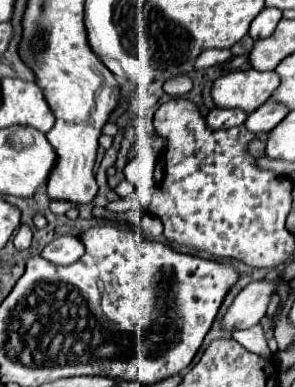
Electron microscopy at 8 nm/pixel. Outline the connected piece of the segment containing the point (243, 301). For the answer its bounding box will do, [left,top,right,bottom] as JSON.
[223,282,275,332]

